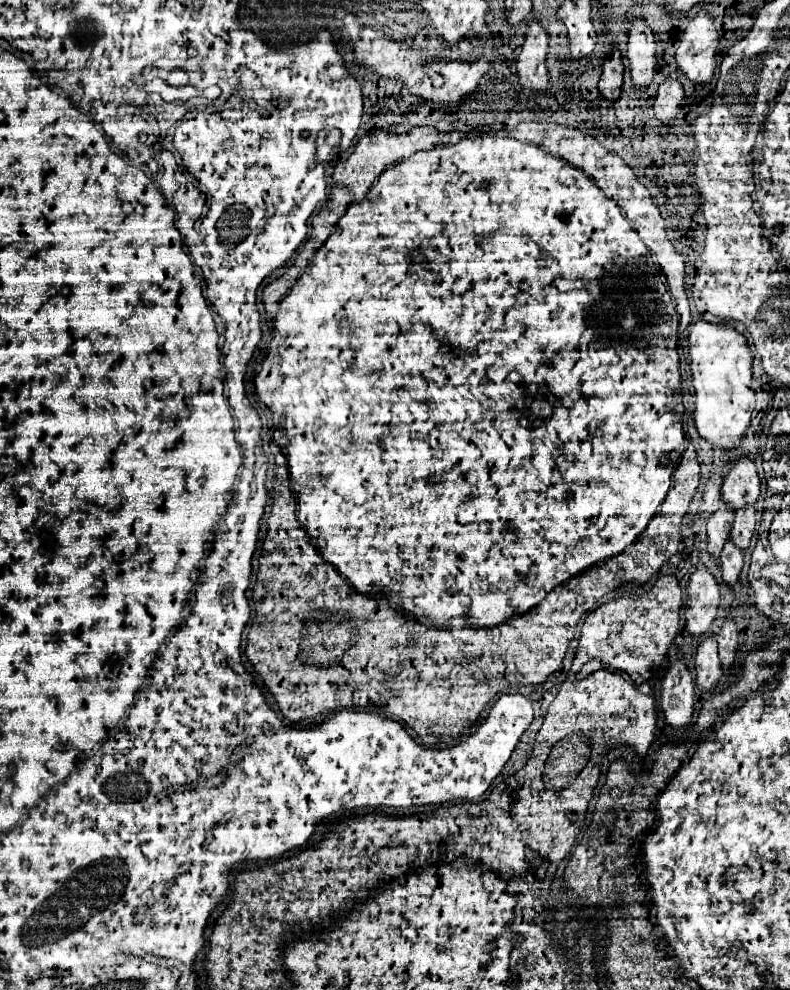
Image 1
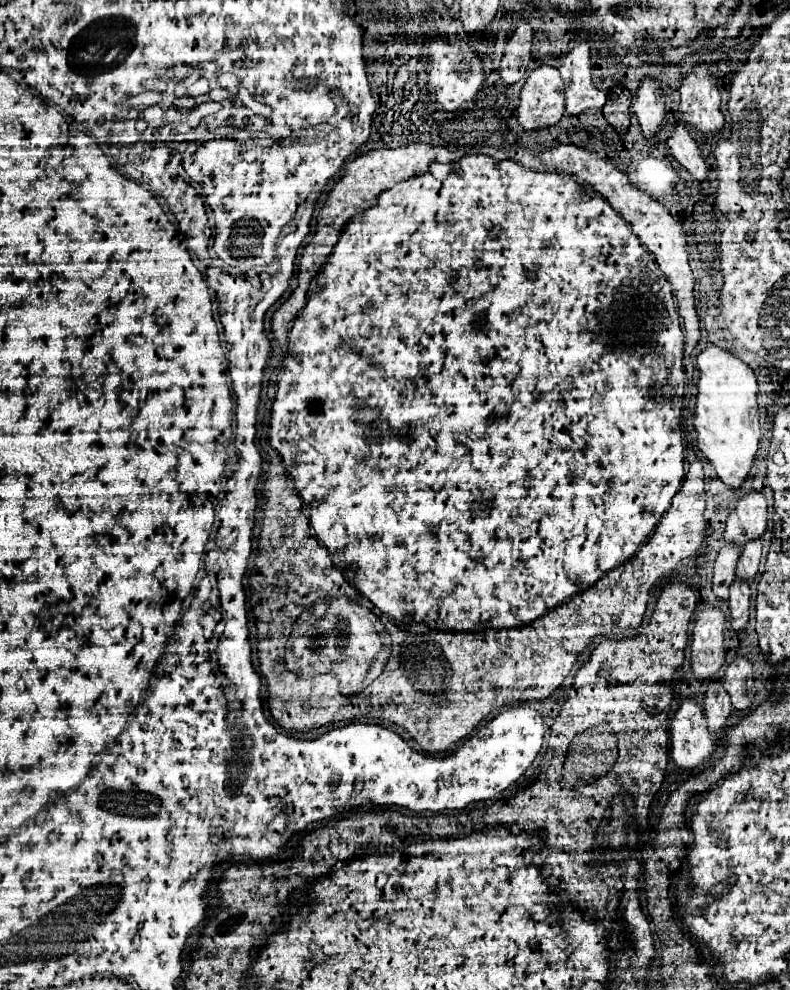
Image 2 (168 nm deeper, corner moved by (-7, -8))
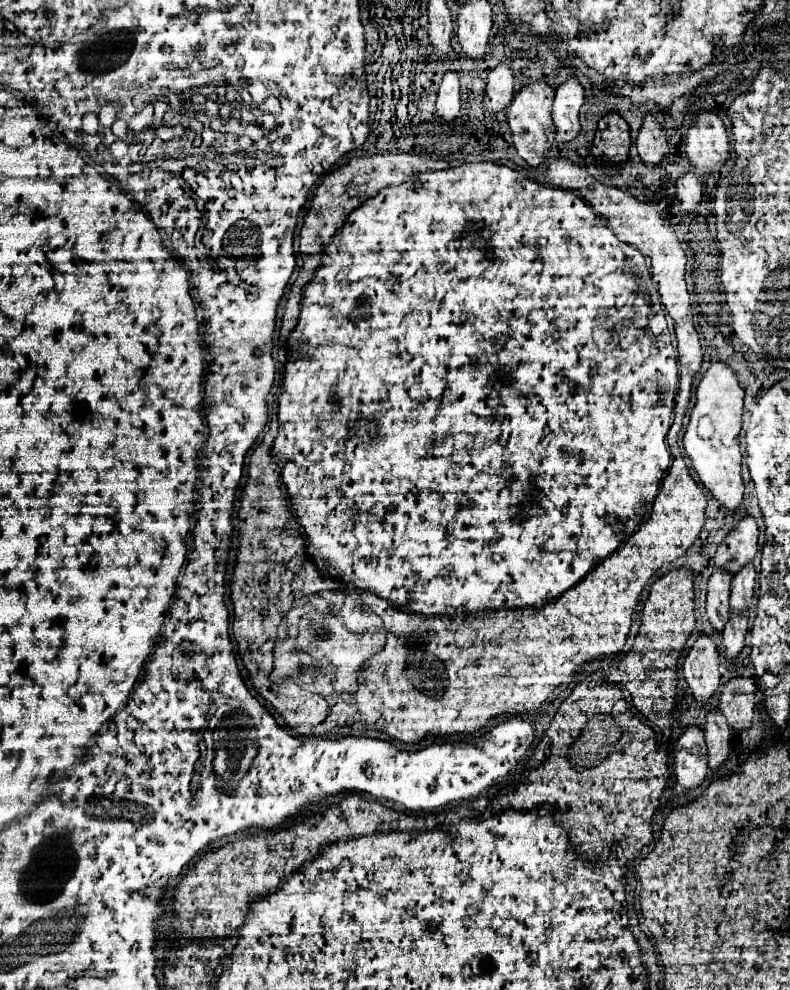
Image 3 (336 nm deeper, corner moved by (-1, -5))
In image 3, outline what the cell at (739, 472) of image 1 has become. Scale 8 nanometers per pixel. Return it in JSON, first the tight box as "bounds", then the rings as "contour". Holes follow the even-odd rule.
{"bounds":[714,516,758,572],"contour":[[[744,516],[734,530],[730,530],[724,542],[718,546],[714,564],[718,568],[738,572],[746,562],[750,562],[758,548],[758,524],[754,516]]]}

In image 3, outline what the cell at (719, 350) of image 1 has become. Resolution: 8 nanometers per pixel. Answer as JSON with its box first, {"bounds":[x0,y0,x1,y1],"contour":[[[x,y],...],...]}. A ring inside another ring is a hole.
{"bounds":[684,362,744,510],"contour":[[[712,362],[696,388],[696,404],[690,412],[688,430],[684,434],[684,450],[692,460],[690,464],[698,472],[700,482],[704,482],[706,488],[714,494],[714,498],[718,498],[728,510],[738,510],[744,494],[744,482],[740,476],[742,406],[744,388],[740,386],[734,370],[724,362]]]}

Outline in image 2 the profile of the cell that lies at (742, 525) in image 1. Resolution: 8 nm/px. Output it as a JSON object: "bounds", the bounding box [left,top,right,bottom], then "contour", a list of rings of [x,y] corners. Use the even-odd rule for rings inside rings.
{"bounds":[736,541,762,583],"contour":[[[750,541],[750,545],[746,545],[746,549],[742,549],[742,555],[740,555],[738,567],[736,567],[736,577],[740,581],[752,583],[752,579],[758,573],[760,553],[762,553],[762,543],[760,541]]]}

